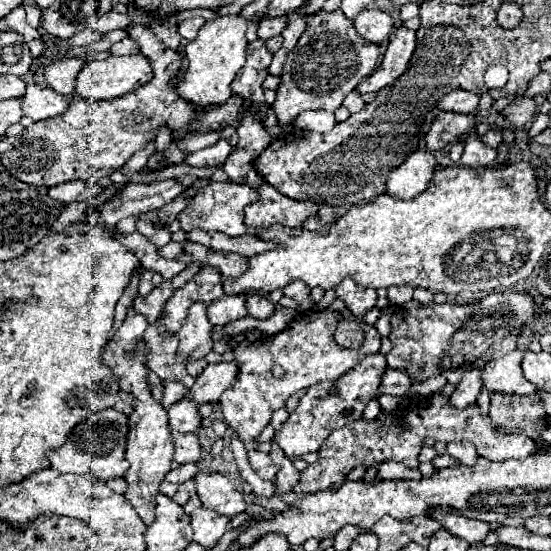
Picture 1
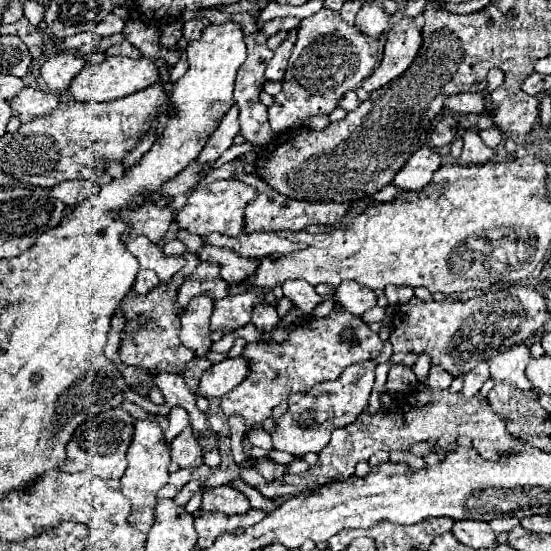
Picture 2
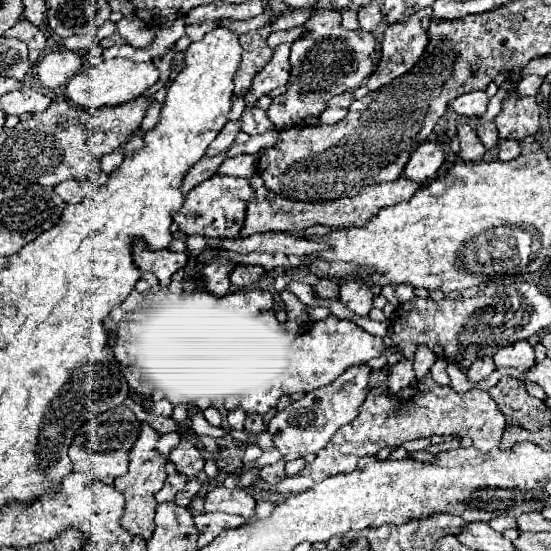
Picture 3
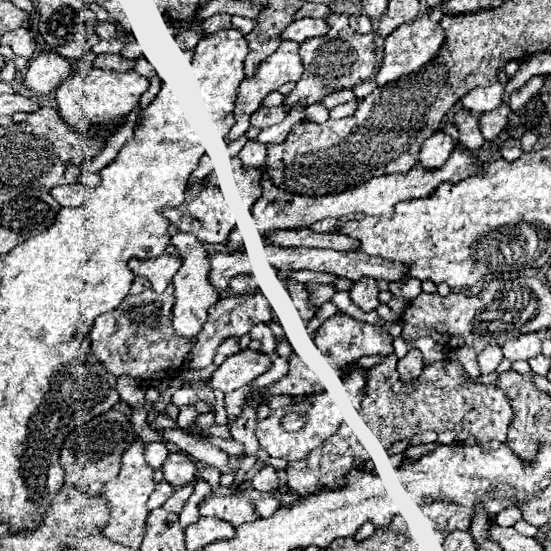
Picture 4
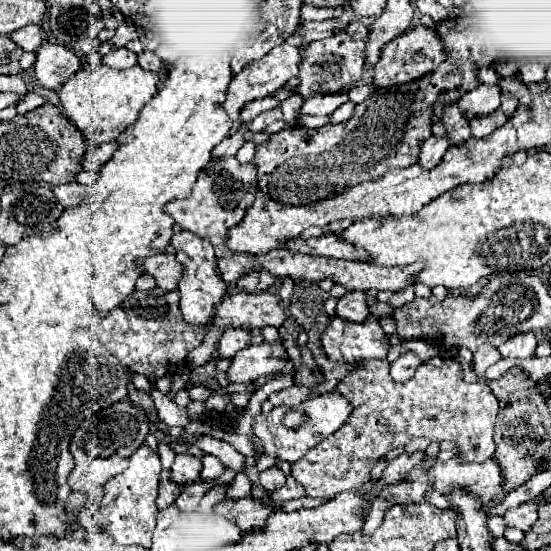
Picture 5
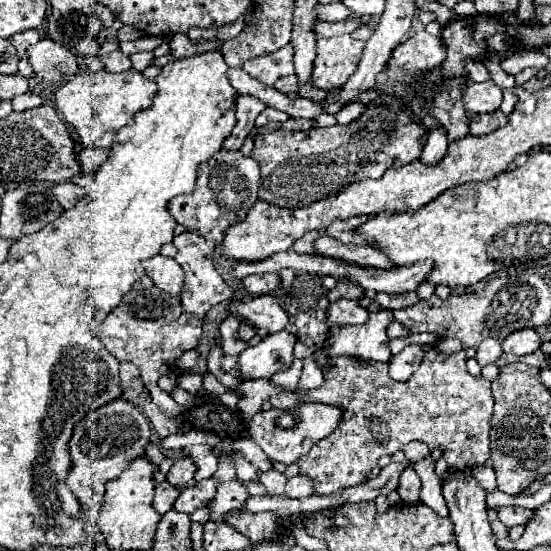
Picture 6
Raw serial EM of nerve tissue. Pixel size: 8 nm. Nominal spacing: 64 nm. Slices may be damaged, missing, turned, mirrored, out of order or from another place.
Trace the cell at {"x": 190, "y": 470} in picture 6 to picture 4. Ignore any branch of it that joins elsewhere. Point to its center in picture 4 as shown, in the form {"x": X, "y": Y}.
{"x": 179, "y": 469}

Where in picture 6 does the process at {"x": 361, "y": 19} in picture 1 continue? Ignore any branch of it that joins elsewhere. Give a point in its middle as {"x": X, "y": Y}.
{"x": 361, "y": 2}

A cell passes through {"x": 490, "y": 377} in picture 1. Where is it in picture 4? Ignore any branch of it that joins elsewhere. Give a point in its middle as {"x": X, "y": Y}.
{"x": 527, "y": 347}

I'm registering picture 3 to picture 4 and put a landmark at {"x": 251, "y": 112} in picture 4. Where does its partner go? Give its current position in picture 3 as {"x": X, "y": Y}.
{"x": 242, "y": 118}

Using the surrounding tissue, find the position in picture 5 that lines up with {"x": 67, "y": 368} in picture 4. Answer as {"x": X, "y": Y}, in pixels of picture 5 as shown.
{"x": 80, "y": 360}

